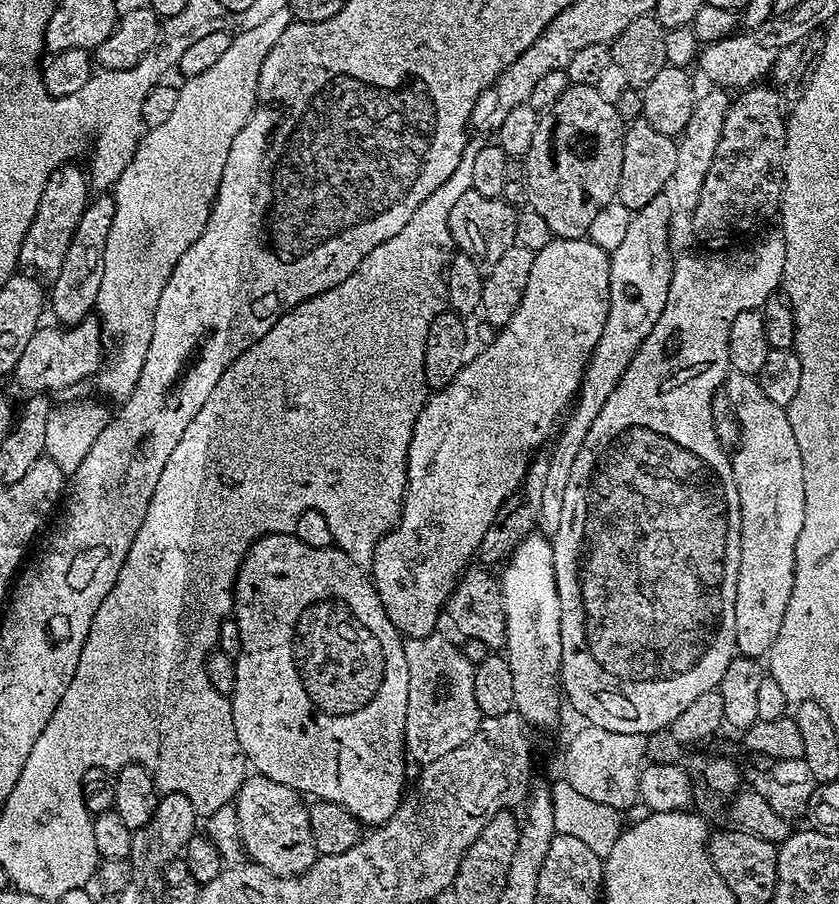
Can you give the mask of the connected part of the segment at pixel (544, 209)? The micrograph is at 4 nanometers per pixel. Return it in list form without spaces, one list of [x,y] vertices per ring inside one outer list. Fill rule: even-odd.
[[[569,84],[568,88],[561,97],[553,104],[546,116],[546,126],[541,126],[538,134],[534,138],[534,146],[529,150],[526,163],[528,165],[528,181],[530,182],[530,194],[528,195],[528,204],[531,211],[542,214],[542,218],[546,218],[546,226],[550,226],[553,237],[562,240],[578,240],[589,235],[591,223],[598,212],[606,205],[617,199],[620,190],[620,179],[622,178],[622,150],[624,149],[624,129],[626,121],[617,110],[615,103],[611,99],[600,93],[601,89],[597,86],[582,86],[581,84]]]

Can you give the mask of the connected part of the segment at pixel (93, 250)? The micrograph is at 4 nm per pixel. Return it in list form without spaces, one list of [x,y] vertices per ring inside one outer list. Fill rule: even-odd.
[[[96,194],[91,197],[70,238],[70,250],[66,250],[66,262],[62,262],[62,270],[58,270],[58,278],[50,284],[50,312],[57,316],[61,325],[77,324],[89,319],[96,308],[98,290],[102,290],[102,274],[106,258],[106,237],[110,235],[110,226],[116,213],[116,198],[112,194]]]

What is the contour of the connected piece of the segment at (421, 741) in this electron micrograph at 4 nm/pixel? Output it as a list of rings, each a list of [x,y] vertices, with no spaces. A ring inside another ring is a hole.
[[[441,634],[425,636],[423,640],[409,639],[405,643],[406,664],[410,670],[408,699],[408,730],[406,738],[410,756],[421,765],[458,750],[476,737],[482,719],[482,700],[478,695],[478,668],[452,640]]]

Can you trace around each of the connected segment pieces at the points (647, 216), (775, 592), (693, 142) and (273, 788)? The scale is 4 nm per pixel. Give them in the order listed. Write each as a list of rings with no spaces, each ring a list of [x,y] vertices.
[[[667,193],[657,195],[651,203],[633,213],[625,239],[618,248],[610,252],[611,302],[608,305],[606,326],[603,327],[598,346],[592,352],[591,361],[584,373],[570,414],[572,419],[565,421],[561,432],[555,437],[554,452],[547,459],[544,496],[549,503],[563,501],[565,492],[573,481],[574,466],[590,428],[668,304],[669,286],[675,268],[674,251],[670,248],[672,208],[674,206]]]
[[[732,370],[728,373],[727,383],[736,384],[736,420],[740,423],[740,445],[736,452],[734,448],[731,453],[742,514],[742,562],[736,591],[736,646],[743,655],[760,658],[771,653],[796,588],[798,538],[806,522],[806,502],[810,495],[808,472],[804,469],[806,453],[798,446],[798,438],[794,438],[793,417],[788,416],[789,409],[768,398],[755,375]]]
[[[715,86],[699,97],[694,106],[694,114],[690,114],[690,122],[686,122],[683,132],[676,140],[678,163],[674,165],[674,174],[670,185],[671,195],[675,203],[681,204],[685,210],[698,206],[702,194],[702,182],[706,182],[706,170],[710,170],[710,162],[714,162],[714,150],[718,150],[718,138],[722,138],[722,126],[726,126],[726,114],[733,102],[733,97],[725,89]]]
[[[252,774],[245,779],[234,802],[240,826],[240,843],[251,863],[261,864],[266,870],[279,876],[297,876],[314,866],[318,853],[314,846],[314,834],[310,830],[308,804],[301,793],[290,786],[282,786],[282,782],[274,782],[265,776]]]

